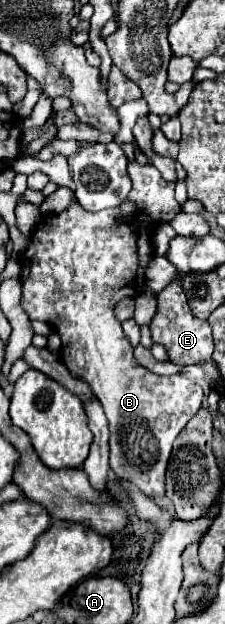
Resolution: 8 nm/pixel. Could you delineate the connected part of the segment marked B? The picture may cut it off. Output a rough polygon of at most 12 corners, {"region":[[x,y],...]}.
{"region":[[128,161],[130,201],[36,225],[22,307],[110,423],[110,467],[164,495],[202,387],[134,359],[114,307],[144,291],[180,205]]}

